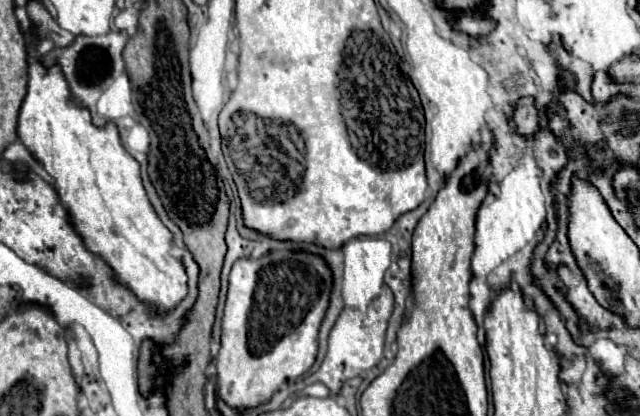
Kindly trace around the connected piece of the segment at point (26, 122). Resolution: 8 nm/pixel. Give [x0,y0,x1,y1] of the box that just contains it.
[17,46,187,312]

